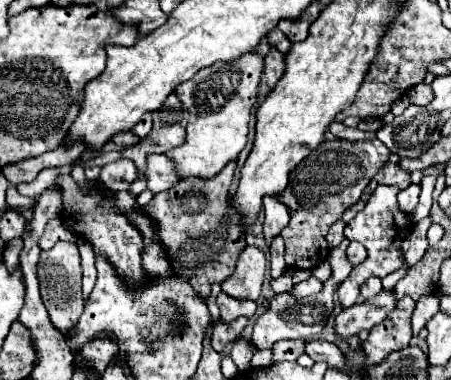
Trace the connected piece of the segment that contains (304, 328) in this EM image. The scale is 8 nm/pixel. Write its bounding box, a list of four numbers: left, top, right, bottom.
[252,241,352,349]

